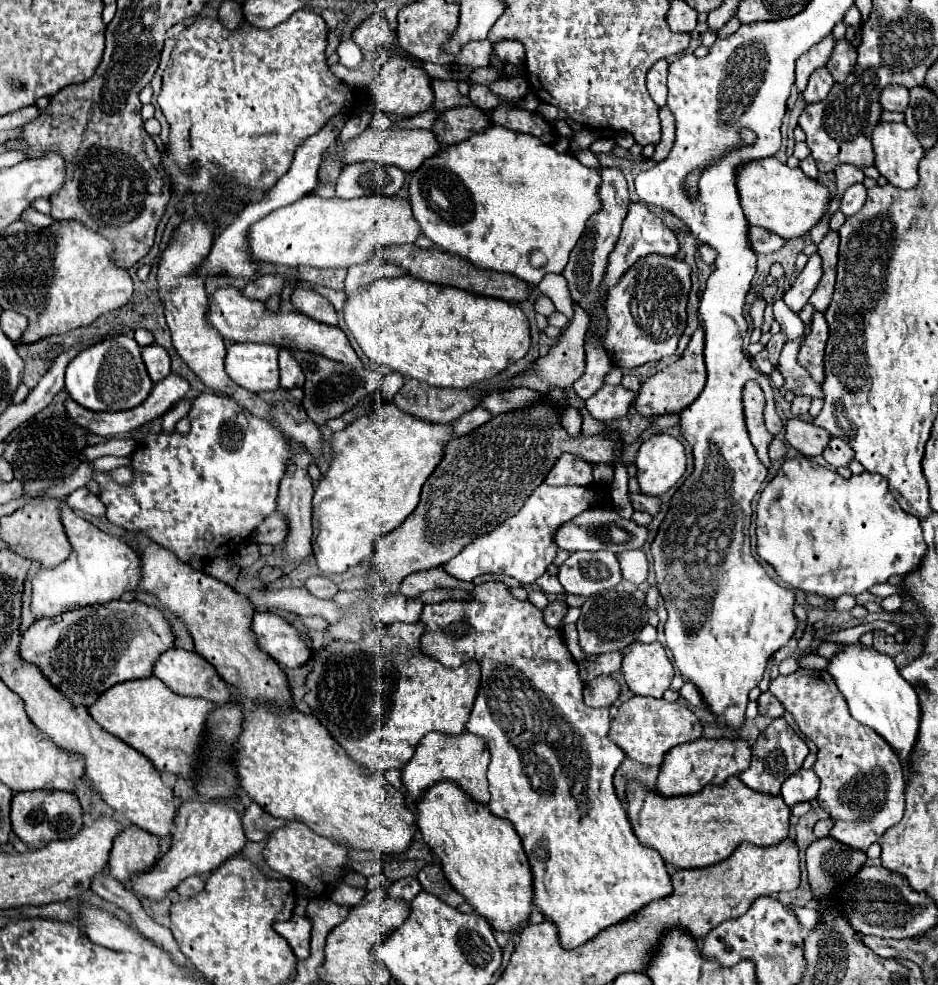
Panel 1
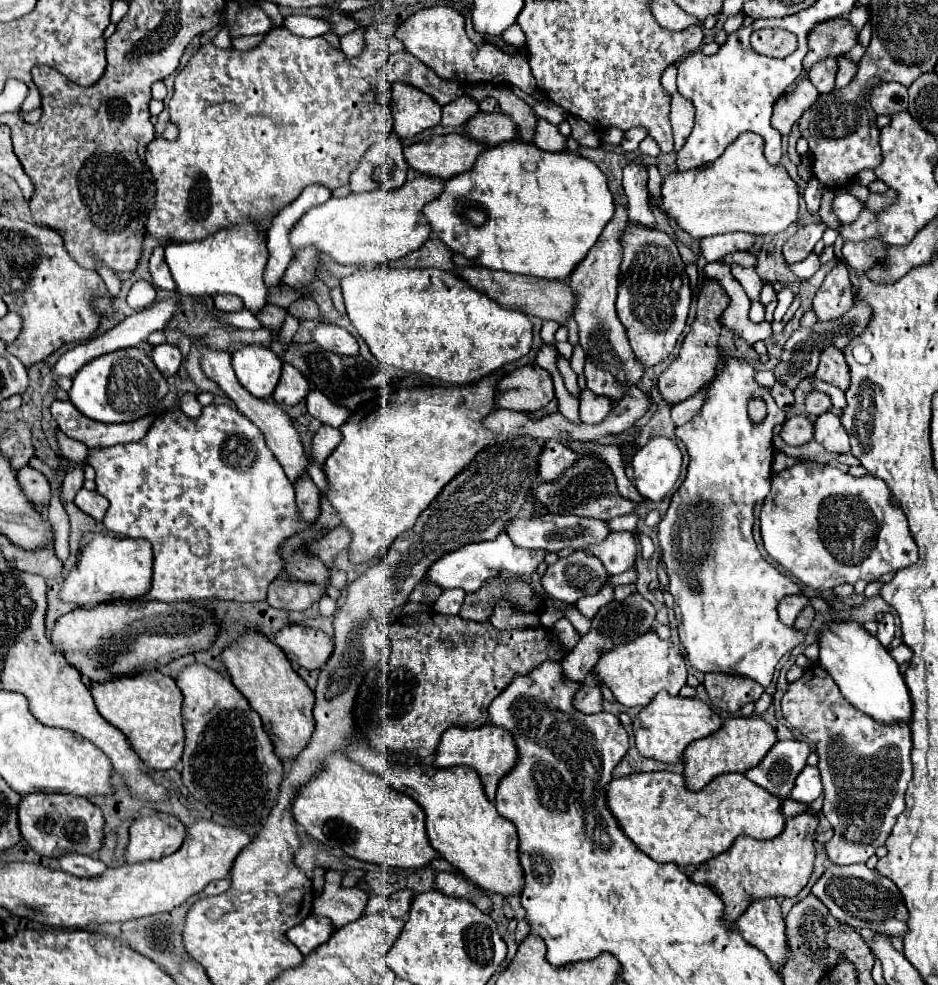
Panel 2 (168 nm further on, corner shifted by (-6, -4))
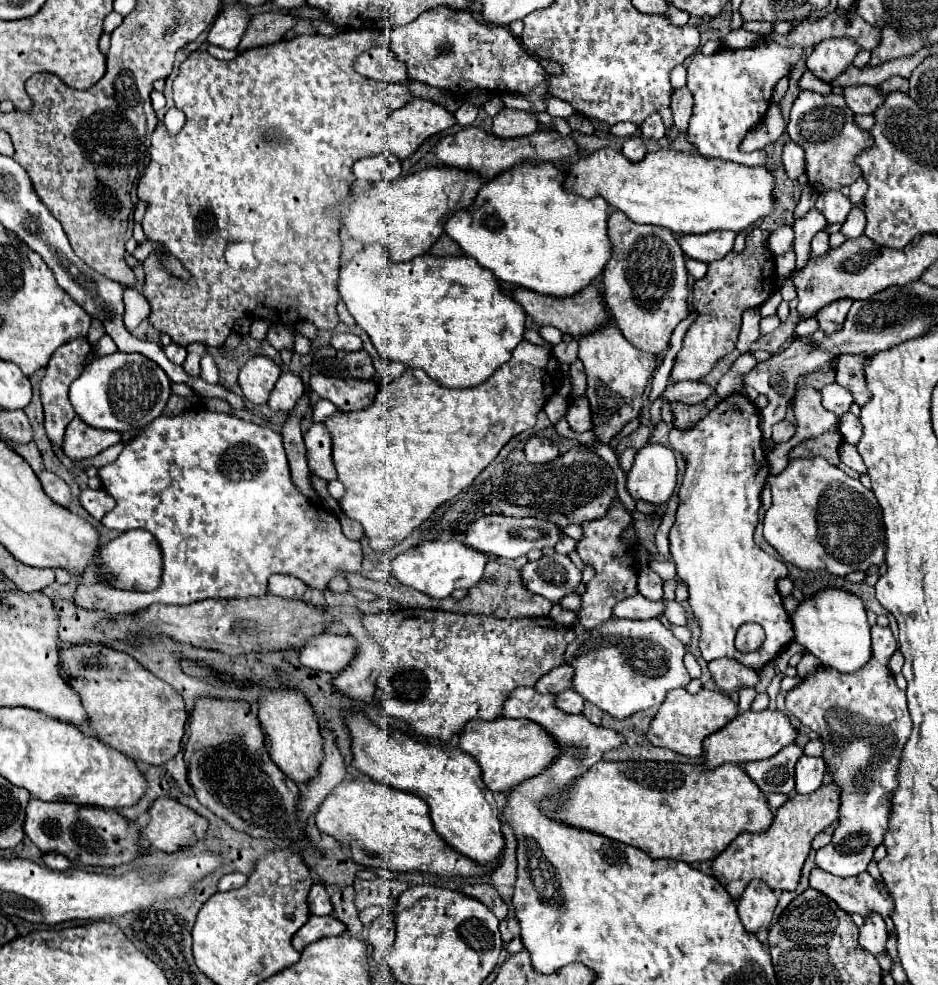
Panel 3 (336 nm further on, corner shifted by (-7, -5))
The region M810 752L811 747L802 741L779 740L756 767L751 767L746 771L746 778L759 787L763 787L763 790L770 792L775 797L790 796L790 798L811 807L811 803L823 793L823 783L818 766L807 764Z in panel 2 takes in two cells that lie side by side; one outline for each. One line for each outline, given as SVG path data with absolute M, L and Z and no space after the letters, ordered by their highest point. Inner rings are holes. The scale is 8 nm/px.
M779 740L756 767L751 767L746 771L746 778L759 785L759 787L763 787L763 790L770 792L775 797L788 797L795 785L796 777L806 767L810 752L811 747L802 741Z
M806 764L796 777L795 785L790 792L790 798L811 807L811 803L823 793L823 783L818 766Z

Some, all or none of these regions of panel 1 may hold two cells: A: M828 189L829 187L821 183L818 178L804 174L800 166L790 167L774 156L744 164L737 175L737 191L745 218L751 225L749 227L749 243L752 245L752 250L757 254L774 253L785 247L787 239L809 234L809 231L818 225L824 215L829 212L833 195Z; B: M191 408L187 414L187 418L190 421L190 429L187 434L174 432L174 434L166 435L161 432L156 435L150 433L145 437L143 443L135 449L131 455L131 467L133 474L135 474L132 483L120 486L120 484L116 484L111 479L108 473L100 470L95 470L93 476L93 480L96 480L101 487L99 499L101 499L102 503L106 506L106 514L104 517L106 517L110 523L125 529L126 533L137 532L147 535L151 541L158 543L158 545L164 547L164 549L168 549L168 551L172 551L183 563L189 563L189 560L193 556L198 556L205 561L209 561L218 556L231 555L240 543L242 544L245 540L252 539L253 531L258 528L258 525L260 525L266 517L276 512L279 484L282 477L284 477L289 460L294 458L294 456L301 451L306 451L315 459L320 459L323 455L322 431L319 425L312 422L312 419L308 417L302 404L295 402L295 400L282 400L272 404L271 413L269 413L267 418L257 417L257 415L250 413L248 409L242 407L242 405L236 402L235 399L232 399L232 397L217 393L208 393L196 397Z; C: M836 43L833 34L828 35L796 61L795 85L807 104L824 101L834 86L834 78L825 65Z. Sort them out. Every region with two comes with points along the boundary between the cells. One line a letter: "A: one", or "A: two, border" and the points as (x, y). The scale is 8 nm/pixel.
A: two, border (751, 226), (762, 226), (773, 233), (779, 234), (786, 240)
B: one
C: two, border (824, 66), (818, 68), (808, 78), (801, 93)

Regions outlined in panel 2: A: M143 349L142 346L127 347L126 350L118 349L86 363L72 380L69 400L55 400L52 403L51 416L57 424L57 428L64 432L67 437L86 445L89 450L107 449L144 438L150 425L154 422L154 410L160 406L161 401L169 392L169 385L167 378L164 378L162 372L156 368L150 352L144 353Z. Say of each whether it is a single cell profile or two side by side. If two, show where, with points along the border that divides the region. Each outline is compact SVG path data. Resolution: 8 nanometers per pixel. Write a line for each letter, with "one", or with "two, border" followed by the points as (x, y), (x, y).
A: two, border (69, 399), (83, 414), (90, 419), (100, 422), (127, 422), (147, 414), (152, 414)

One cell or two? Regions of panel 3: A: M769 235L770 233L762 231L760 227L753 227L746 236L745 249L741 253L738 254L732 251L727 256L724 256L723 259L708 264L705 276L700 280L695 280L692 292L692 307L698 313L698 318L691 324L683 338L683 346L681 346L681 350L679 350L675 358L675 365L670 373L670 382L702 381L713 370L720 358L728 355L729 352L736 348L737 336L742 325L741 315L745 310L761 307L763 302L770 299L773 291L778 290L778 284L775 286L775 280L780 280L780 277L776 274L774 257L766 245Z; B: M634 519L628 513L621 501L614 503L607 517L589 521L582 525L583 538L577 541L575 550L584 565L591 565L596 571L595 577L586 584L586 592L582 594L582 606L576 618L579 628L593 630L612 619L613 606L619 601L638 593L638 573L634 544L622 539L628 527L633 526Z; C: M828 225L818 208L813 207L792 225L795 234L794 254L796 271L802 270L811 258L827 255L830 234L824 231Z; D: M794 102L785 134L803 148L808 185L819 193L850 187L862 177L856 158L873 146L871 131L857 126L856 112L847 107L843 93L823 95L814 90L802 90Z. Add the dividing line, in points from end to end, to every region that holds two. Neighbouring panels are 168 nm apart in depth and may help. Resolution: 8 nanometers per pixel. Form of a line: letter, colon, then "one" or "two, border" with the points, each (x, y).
A: one
B: one
C: two, border (823, 230), (821, 229), (810, 241), (809, 255), (811, 257)
D: one

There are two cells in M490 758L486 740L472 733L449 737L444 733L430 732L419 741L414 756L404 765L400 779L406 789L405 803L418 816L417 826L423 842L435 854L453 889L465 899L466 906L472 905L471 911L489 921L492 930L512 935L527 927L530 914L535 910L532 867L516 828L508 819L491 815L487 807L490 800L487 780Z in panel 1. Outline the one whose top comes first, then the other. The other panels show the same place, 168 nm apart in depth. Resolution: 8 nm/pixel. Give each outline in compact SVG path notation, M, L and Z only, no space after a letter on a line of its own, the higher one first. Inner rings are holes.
M464 732L454 737L449 737L444 733L427 733L419 741L414 756L404 765L400 775L402 785L406 789L405 803L407 807L414 809L415 803L418 803L423 792L443 781L456 783L458 788L473 801L487 805L490 800L487 780L490 758L486 740L472 735L472 733Z
M449 781L438 783L423 792L418 803L415 803L414 812L418 816L417 826L422 833L423 842L431 848L437 863L442 866L446 879L465 899L465 905L469 906L470 903L471 911L485 917L492 926L492 930L512 935L520 929L525 929L530 914L535 910L532 867L525 855L520 836L512 823L509 823L508 819L491 815L487 805L473 801L458 788L456 783Z

